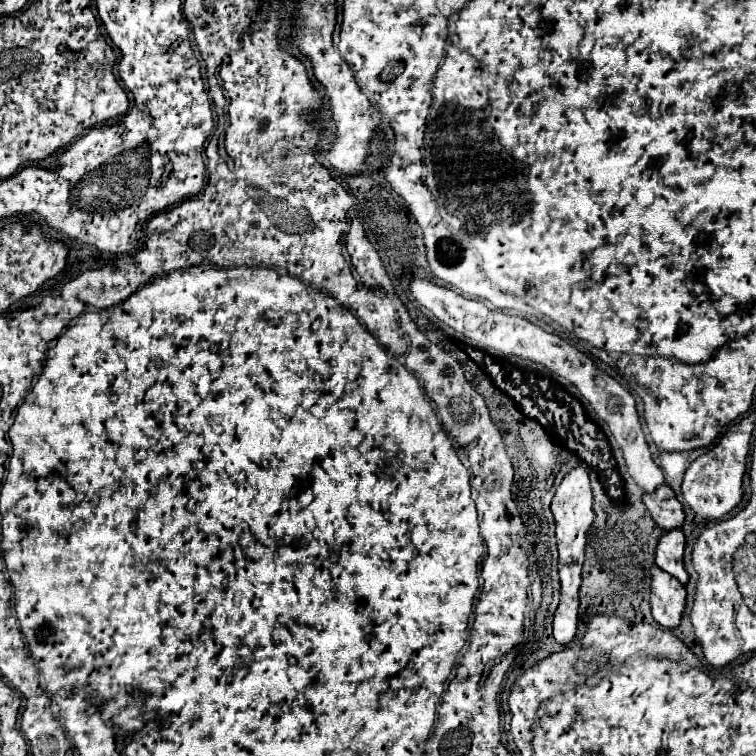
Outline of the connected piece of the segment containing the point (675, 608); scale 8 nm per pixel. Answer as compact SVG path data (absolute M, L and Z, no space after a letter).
M653 568L651 572L651 610L653 618L663 628L677 628L681 624L681 616L687 606L687 590L685 586L663 572L661 568Z

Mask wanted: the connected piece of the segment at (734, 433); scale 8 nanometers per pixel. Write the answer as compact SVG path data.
M743 418L735 422L723 438L717 442L715 448L699 456L691 462L691 466L685 472L683 480L683 498L693 508L693 512L705 520L719 520L727 516L741 500L743 500L743 476L747 470L747 454L751 446L751 432L755 428L755 422L749 418Z

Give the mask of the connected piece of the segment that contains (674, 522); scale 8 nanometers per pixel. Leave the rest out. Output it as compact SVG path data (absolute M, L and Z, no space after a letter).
M665 484L659 486L655 492L645 492L643 502L651 512L651 518L659 528L669 532L669 528L681 528L685 522L683 506L677 500L675 492Z

